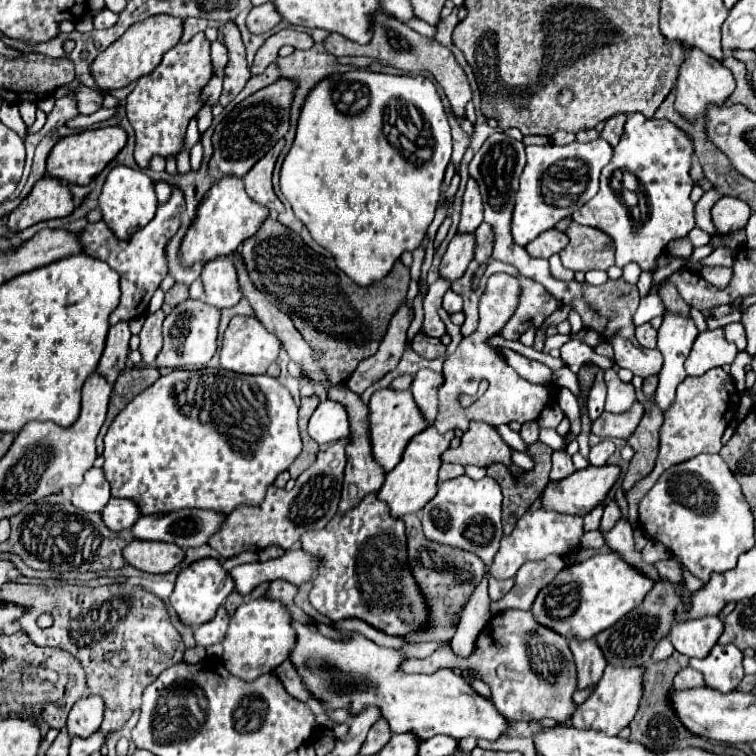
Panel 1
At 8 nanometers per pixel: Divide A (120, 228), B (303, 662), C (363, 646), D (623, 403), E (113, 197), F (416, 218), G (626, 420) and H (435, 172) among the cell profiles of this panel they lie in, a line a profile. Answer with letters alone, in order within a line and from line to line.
A E
B C
D
F H
G

